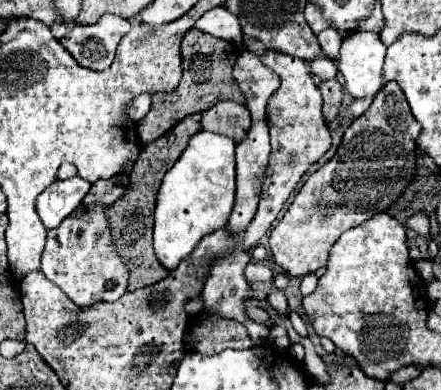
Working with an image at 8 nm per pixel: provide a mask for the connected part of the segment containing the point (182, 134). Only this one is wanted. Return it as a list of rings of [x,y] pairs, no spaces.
[[[193,114],[193,116],[187,116],[187,118],[179,120],[171,128],[171,132],[163,134],[161,138],[157,138],[151,144],[145,144],[139,158],[137,158],[137,162],[135,162],[135,166],[133,166],[133,170],[131,170],[131,174],[129,174],[129,188],[125,190],[125,196],[105,208],[105,216],[107,216],[107,222],[109,222],[111,234],[113,234],[113,244],[115,244],[117,252],[121,254],[121,260],[129,268],[129,286],[127,286],[127,290],[137,290],[141,286],[149,286],[149,284],[159,282],[161,278],[165,278],[169,274],[157,262],[157,258],[153,254],[153,246],[151,246],[155,198],[157,198],[157,190],[159,190],[159,184],[163,180],[163,174],[181,156],[183,148],[187,146],[189,136],[193,136],[199,130],[201,130],[199,118],[197,118],[197,114]]]

